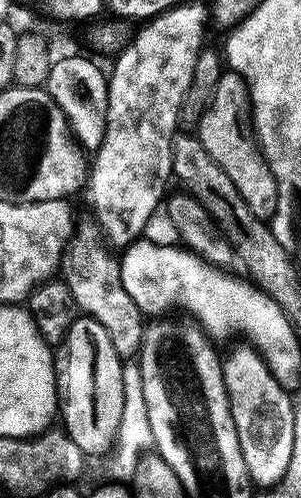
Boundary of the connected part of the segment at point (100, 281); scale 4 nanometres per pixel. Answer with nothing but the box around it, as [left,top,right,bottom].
[63,235,147,361]

